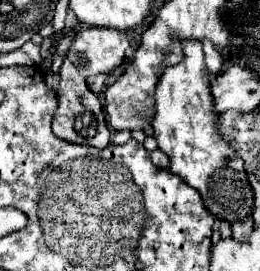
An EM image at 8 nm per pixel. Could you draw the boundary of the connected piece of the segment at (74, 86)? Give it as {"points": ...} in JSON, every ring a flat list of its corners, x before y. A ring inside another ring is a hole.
{"points":[[64,58,60,68,60,88,58,88,58,110,52,120,52,130,58,138,68,140,72,144,88,144,94,148,106,148,110,144,110,132,106,126,106,118,102,112,102,104,98,96,88,88,86,78,78,74,76,66]]}

